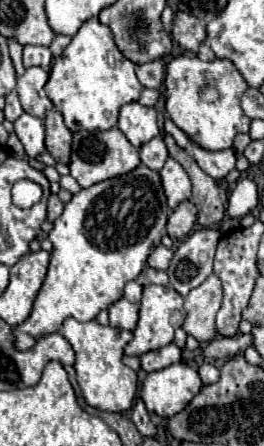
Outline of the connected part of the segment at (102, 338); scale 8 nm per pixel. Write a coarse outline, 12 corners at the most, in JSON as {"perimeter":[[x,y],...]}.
{"perimeter":[[66,318],[88,406],[126,412],[136,372],[122,364],[132,332]]}

